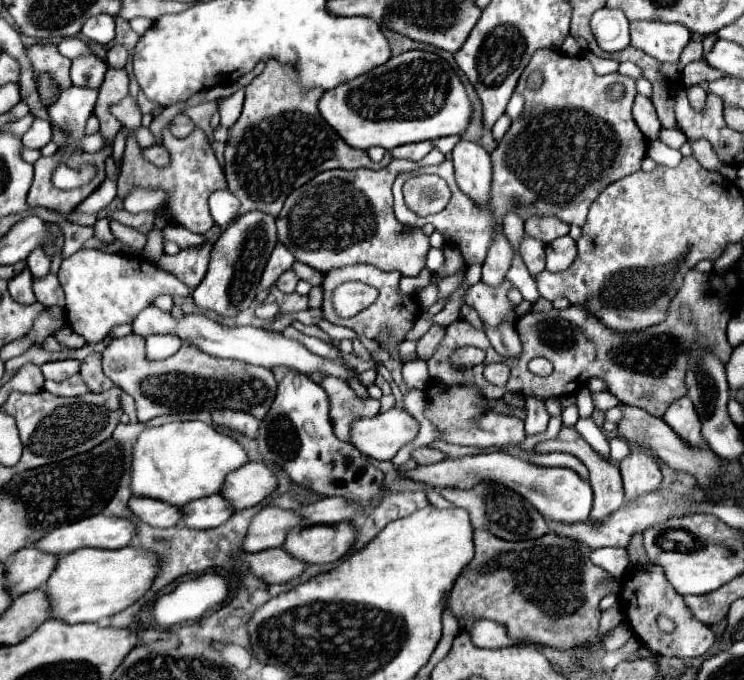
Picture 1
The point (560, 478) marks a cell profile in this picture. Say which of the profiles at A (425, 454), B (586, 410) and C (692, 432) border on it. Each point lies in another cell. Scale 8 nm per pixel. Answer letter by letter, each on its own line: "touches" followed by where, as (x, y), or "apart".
A: touches (432, 462)
B: apart
C: apart

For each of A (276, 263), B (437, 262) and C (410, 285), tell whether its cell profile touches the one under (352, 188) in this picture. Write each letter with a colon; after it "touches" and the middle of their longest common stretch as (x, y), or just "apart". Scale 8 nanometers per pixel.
A: touches (287, 248)
B: touches (426, 257)
C: touches (413, 276)

